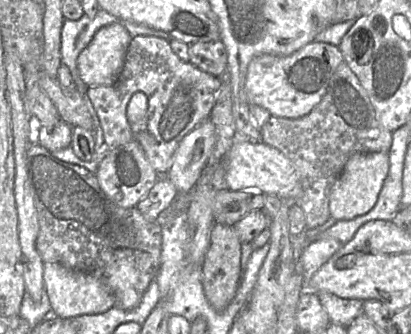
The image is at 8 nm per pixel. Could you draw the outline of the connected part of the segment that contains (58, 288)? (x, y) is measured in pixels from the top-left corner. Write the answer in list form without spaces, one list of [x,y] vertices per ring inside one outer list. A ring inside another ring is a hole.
[[[44,262],[43,279],[51,307],[57,317],[75,318],[81,315],[98,314],[116,306],[112,290],[97,275],[70,269],[54,262]]]

